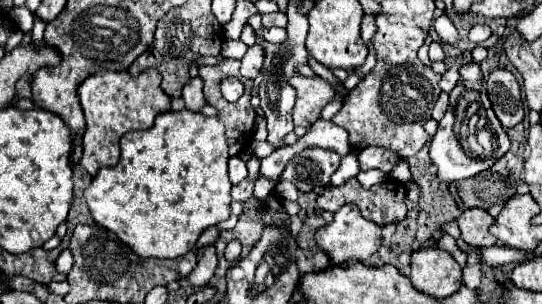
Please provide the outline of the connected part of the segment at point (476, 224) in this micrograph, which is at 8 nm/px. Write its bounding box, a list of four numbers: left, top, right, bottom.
[458,208,498,244]

